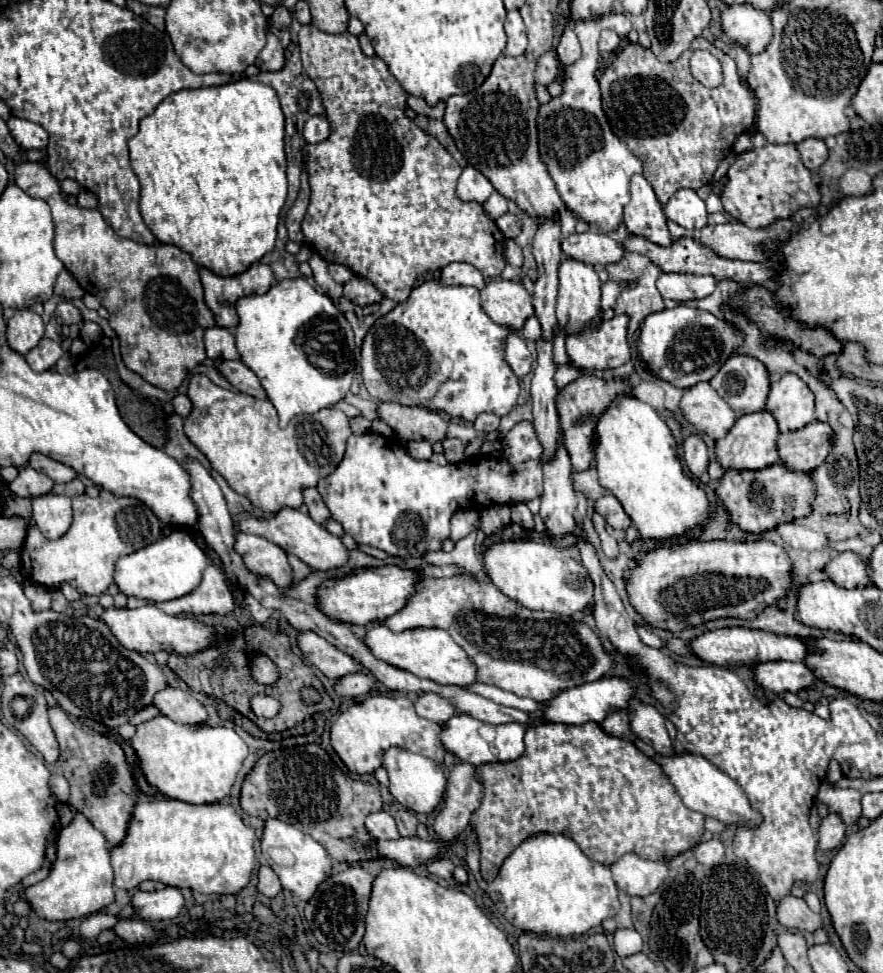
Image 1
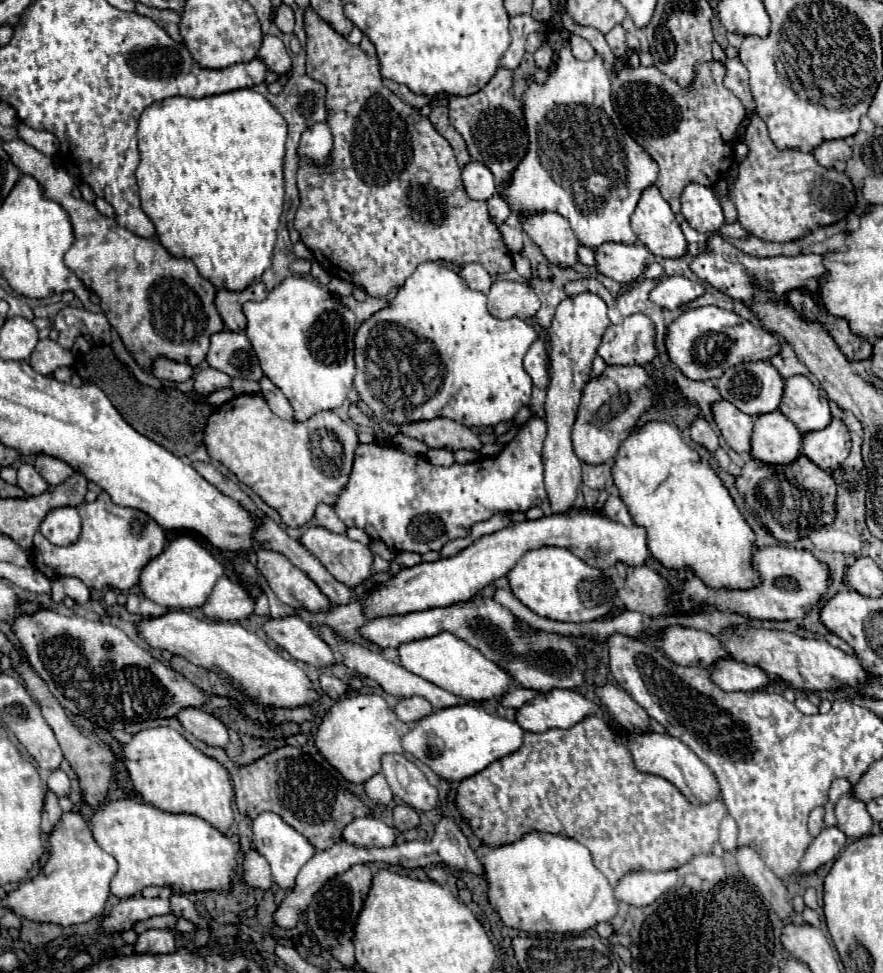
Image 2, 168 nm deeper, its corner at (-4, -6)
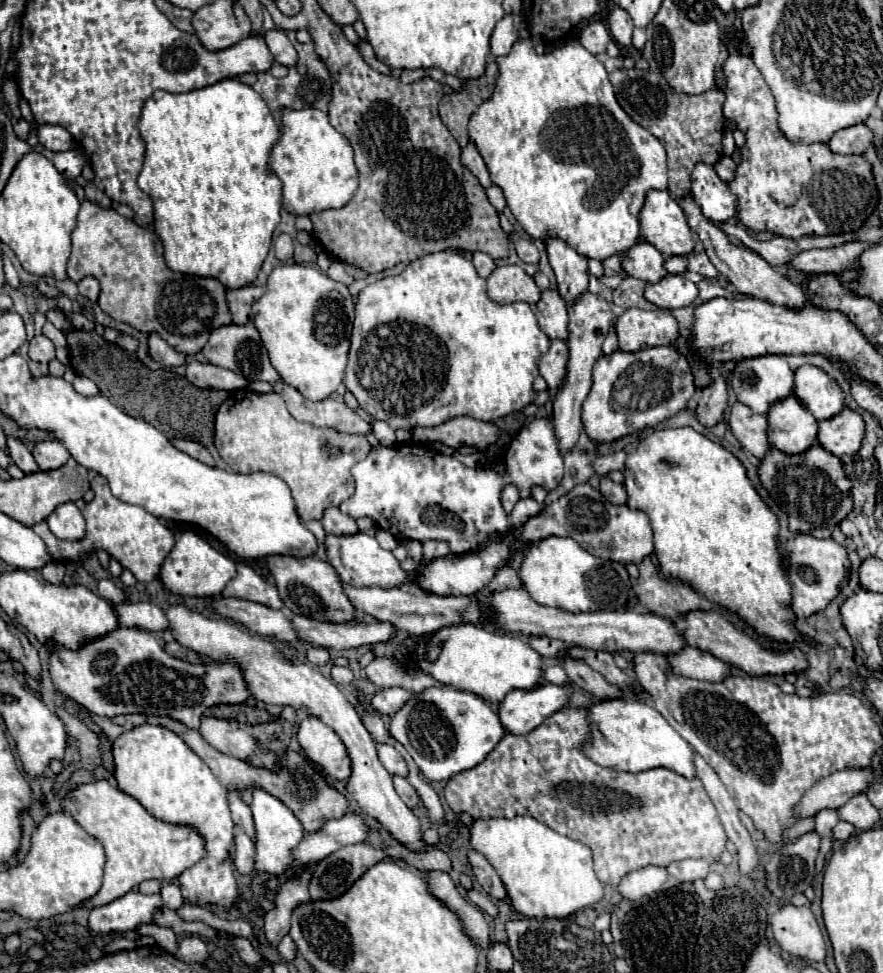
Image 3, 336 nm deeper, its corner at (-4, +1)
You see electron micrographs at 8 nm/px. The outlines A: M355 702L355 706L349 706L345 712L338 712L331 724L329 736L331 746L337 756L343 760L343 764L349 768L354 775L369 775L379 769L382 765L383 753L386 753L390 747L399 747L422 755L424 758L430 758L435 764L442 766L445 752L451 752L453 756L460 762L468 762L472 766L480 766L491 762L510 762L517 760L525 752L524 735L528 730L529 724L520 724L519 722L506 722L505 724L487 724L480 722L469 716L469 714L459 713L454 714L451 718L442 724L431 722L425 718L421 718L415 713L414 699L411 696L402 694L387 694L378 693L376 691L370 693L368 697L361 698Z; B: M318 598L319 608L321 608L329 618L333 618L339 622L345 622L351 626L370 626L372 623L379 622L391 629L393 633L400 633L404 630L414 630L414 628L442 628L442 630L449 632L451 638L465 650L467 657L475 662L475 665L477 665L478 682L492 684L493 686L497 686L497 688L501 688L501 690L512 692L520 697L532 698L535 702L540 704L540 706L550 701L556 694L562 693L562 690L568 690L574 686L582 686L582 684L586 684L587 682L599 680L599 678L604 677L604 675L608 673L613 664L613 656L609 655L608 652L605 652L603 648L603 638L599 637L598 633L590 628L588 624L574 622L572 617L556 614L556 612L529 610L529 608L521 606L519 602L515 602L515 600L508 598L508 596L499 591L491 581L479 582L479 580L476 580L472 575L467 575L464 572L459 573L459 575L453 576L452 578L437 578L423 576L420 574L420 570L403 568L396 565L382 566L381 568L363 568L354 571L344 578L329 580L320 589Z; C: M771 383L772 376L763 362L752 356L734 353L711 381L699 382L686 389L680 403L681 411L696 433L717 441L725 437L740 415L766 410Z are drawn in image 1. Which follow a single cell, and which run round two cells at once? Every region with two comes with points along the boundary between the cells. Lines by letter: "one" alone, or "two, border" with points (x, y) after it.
A: two, border (440, 724), (439, 738), (442, 747), (446, 750)
B: two, border (423, 576), (416, 584), (414, 593), (402, 608), (379, 622)
C: two, border (709, 381), (708, 383), (713, 389), (739, 415)

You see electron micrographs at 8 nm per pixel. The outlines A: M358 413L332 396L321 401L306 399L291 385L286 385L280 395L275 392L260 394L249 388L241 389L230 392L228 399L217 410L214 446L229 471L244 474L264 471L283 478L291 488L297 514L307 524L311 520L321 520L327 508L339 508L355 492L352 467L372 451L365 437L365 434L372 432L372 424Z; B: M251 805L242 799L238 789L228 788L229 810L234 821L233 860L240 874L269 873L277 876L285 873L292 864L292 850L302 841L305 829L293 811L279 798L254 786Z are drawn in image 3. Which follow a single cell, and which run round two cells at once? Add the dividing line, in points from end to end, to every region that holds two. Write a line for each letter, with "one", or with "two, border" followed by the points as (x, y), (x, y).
A: two, border (282, 394), (286, 408), (298, 420), (319, 427), (330, 427), (340, 432), (364, 435)
B: two, border (250, 805), (254, 824), (254, 851), (252, 858), (255, 872)

